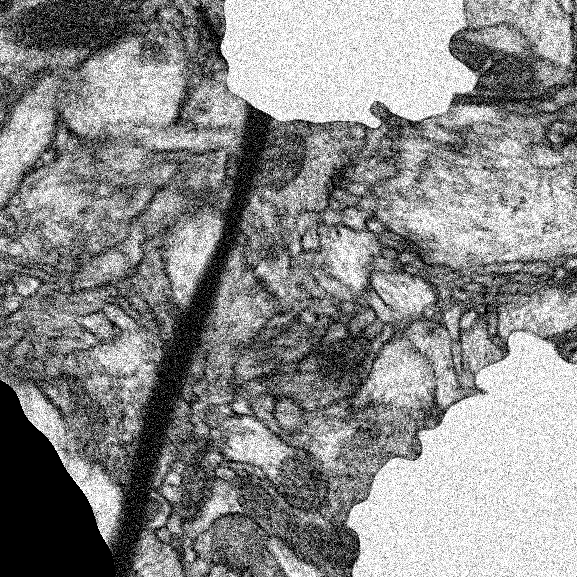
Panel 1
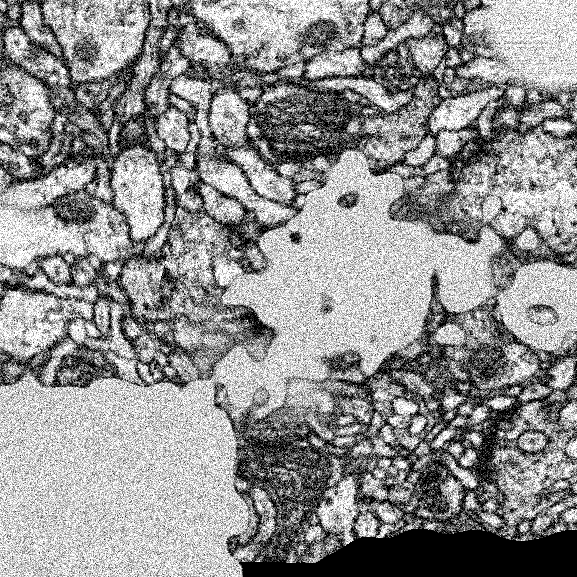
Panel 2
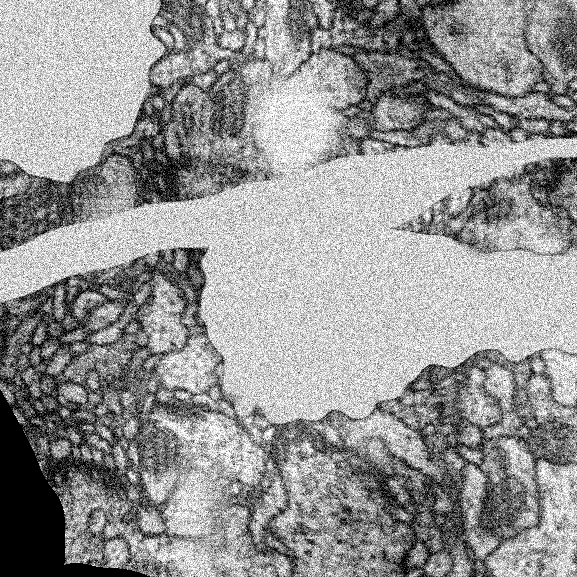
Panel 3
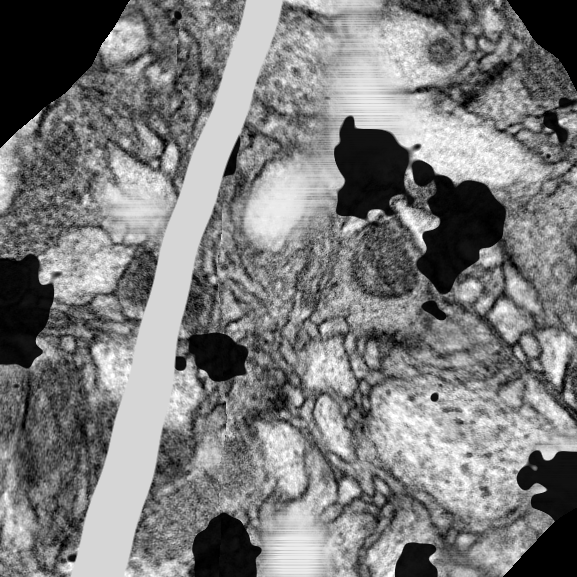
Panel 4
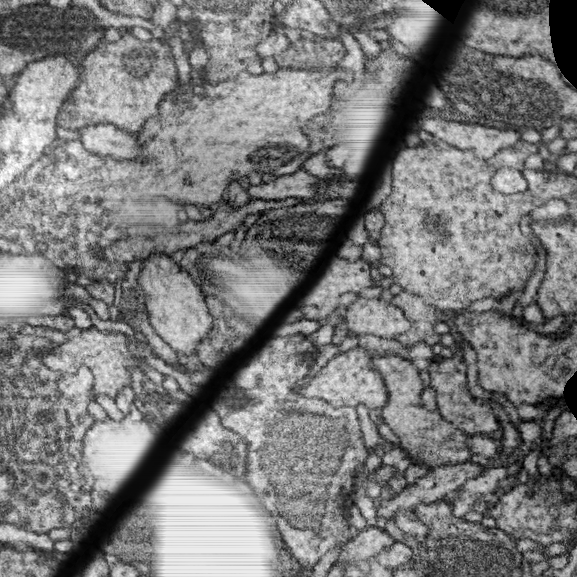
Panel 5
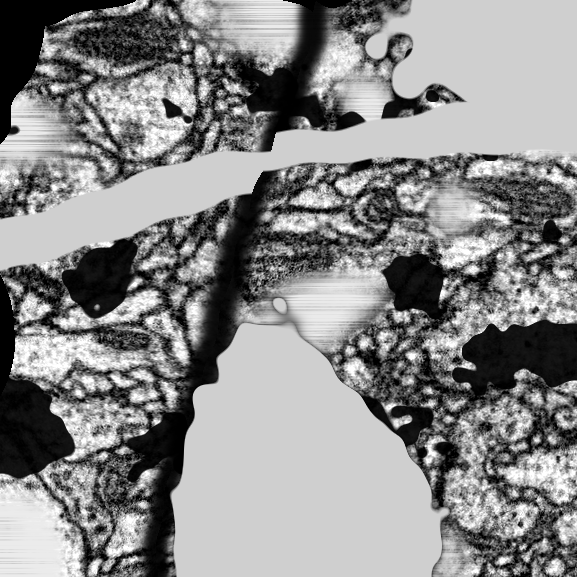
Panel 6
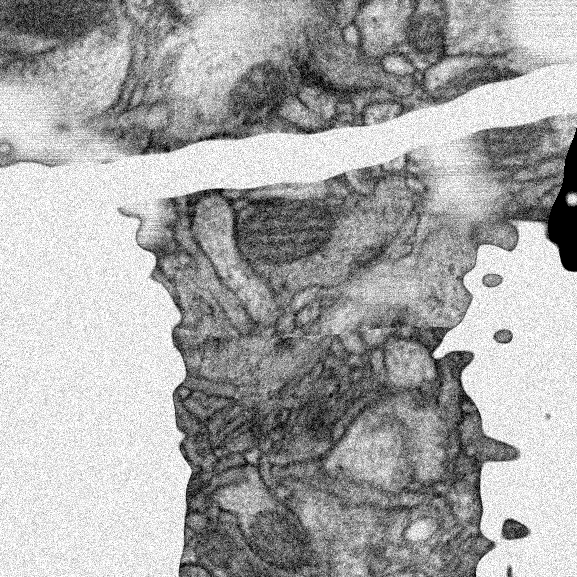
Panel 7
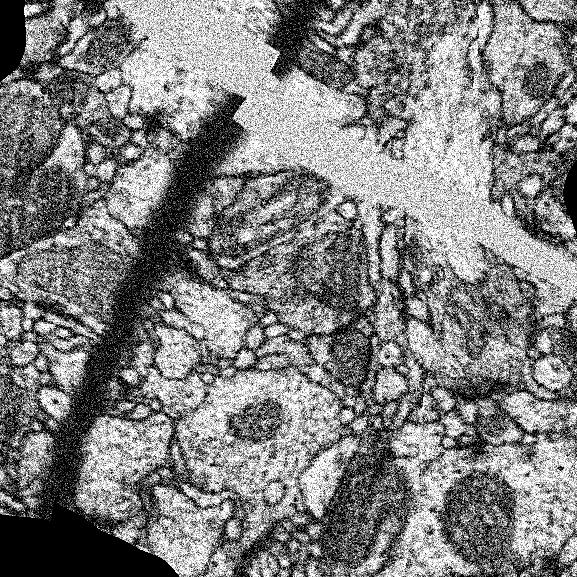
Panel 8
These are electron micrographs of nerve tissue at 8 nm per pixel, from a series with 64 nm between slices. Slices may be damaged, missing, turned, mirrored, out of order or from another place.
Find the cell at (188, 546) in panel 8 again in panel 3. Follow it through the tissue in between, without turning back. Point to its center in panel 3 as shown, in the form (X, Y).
(258, 574)

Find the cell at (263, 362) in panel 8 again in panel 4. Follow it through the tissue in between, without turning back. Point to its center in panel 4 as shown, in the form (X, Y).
(399, 364)

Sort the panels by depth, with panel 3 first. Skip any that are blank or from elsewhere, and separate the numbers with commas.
3, 2, 6, 7, 1, 4, 5, 8

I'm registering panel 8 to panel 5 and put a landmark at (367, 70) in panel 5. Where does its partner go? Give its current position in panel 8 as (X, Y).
(503, 330)

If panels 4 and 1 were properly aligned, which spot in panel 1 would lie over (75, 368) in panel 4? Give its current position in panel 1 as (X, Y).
(249, 478)

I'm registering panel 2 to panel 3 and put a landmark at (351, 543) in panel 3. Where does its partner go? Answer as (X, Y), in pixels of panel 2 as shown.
(553, 184)

